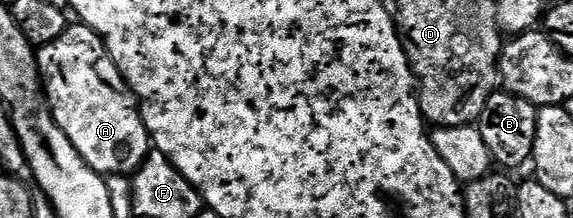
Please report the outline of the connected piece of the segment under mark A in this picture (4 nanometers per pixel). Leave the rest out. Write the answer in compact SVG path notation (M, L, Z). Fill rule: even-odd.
M81 23L67 24L64 35L60 39L52 39L52 43L41 46L37 50L38 73L42 77L42 88L50 102L50 114L56 119L60 131L68 135L72 147L92 167L92 171L106 177L133 175L146 162L152 151L150 133L142 118L142 110L138 99L130 89L126 76L116 67L112 55L102 42L102 36Z

